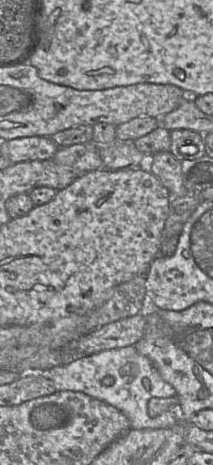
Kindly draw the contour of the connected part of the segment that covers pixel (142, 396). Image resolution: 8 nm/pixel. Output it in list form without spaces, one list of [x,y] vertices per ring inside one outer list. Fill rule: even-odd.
[[[134,345],[103,350],[89,356],[76,356],[46,371],[33,371],[50,379],[57,391],[83,392],[120,410],[129,420],[131,429],[166,429],[181,421],[181,404],[157,417],[150,417],[148,403],[152,398],[169,398],[177,395],[175,388],[158,373],[152,362],[140,354]],[[112,376],[114,383],[104,385],[102,380]]]

